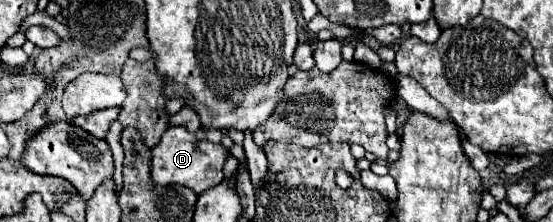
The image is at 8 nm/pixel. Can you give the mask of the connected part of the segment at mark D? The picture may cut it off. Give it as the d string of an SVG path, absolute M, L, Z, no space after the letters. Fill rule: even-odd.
M170 127L160 143L152 149L152 181L156 181L158 185L180 183L194 189L196 193L202 193L224 179L222 165L226 161L226 155L228 149L224 149L220 143L198 139L196 133L190 133L184 127Z

